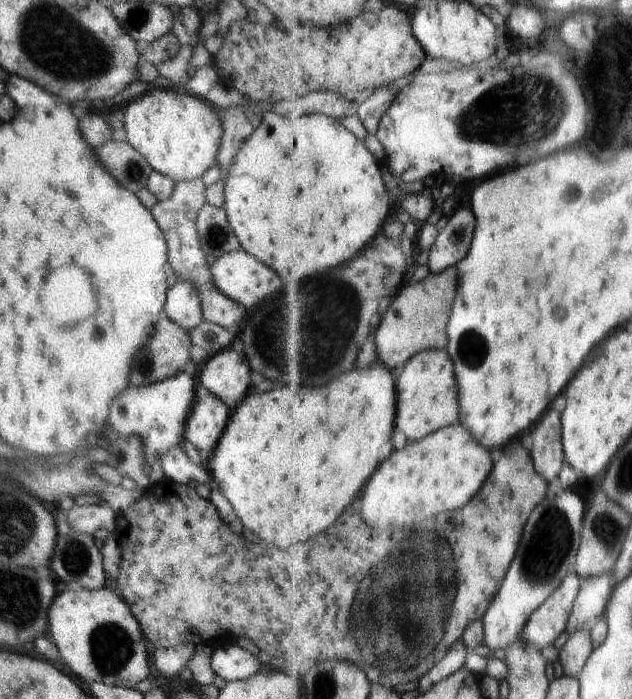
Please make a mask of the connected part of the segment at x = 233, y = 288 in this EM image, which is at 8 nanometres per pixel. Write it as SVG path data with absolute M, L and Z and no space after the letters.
M243 249L218 258L211 266L211 272L218 290L239 303L244 309L256 306L258 302L262 302L264 298L280 290L280 276Z

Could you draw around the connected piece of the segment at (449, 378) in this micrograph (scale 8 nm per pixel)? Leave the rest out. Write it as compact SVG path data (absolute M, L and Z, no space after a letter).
M427 349L410 360L399 378L398 393L401 398L398 428L404 430L412 440L422 440L436 430L462 422L460 384L456 378L454 360L446 349Z

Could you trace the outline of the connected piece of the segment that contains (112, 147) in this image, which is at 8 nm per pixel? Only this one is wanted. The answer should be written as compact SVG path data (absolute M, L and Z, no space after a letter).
M112 140L102 147L94 147L94 152L123 188L133 194L147 189L153 169L129 143Z

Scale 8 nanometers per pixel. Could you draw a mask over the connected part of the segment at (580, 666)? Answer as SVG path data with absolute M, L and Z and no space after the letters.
M591 627L572 633L560 651L559 660L565 670L565 675L579 678L594 652Z

